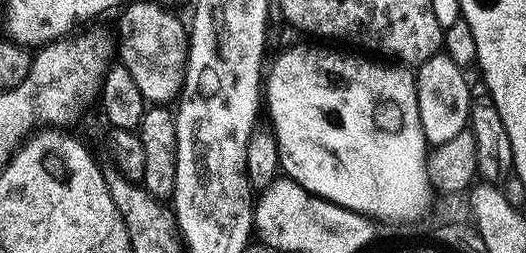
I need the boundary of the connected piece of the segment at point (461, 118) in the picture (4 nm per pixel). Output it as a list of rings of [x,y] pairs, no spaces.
[[[448,52],[436,54],[415,71],[418,116],[422,124],[425,143],[433,147],[442,145],[457,136],[468,125],[468,113],[472,107],[470,82],[464,79],[460,66]]]

